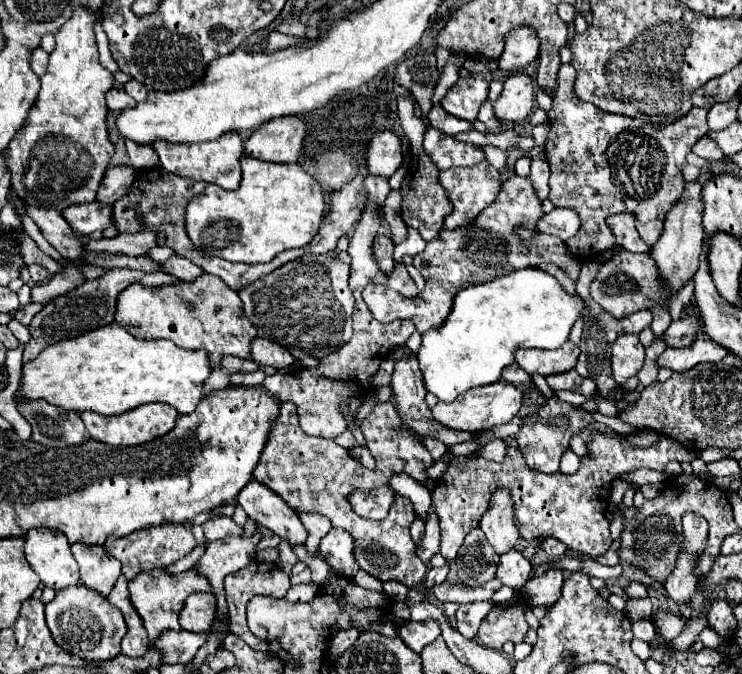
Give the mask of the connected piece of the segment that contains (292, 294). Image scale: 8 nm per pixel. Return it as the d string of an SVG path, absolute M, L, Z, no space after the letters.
M332 251L324 255L302 255L294 261L288 261L286 265L278 267L276 271L256 279L254 283L242 287L238 291L242 303L244 303L244 315L250 319L250 323L256 327L258 335L268 337L282 347L290 351L294 359L300 357L326 357L334 353L340 345L348 343L352 335L352 311L354 311L354 295L348 289L348 277L350 277L350 255L346 251Z

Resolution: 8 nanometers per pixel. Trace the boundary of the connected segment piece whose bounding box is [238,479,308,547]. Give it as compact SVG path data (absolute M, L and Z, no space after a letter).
M252 479L240 491L238 503L242 505L248 517L286 539L290 547L306 543L308 531L302 525L298 513L288 507L280 495L276 495L268 487L262 487L262 483L258 483L256 479Z

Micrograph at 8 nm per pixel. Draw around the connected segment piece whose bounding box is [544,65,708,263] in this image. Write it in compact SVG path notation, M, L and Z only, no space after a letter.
M560 65L560 85L552 111L548 113L550 135L544 151L550 163L550 201L554 207L574 209L580 217L580 231L566 241L566 247L584 263L588 257L598 257L614 247L614 235L606 227L606 217L612 213L632 213L640 237L646 237L646 243L658 241L666 211L684 191L682 167L686 165L686 155L708 133L708 111L704 107L692 107L688 115L670 125L642 123L606 113L582 101L574 93L574 79L574 67Z

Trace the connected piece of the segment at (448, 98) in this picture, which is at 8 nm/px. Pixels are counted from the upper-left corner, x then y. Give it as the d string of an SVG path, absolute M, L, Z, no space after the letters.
M460 77L440 99L440 107L464 121L474 121L482 101L488 99L488 81L482 77Z

